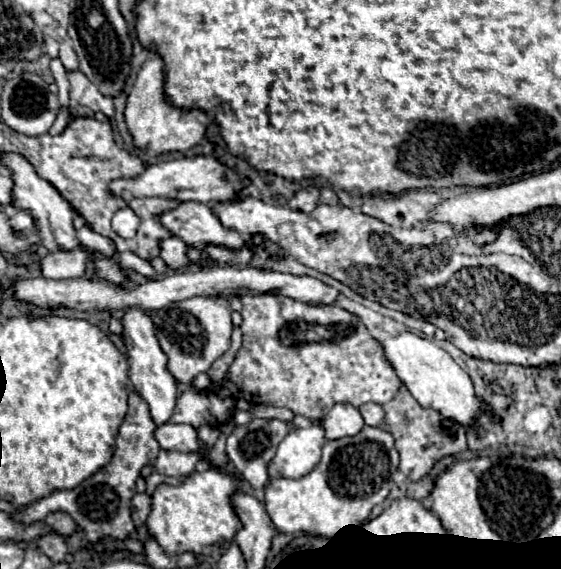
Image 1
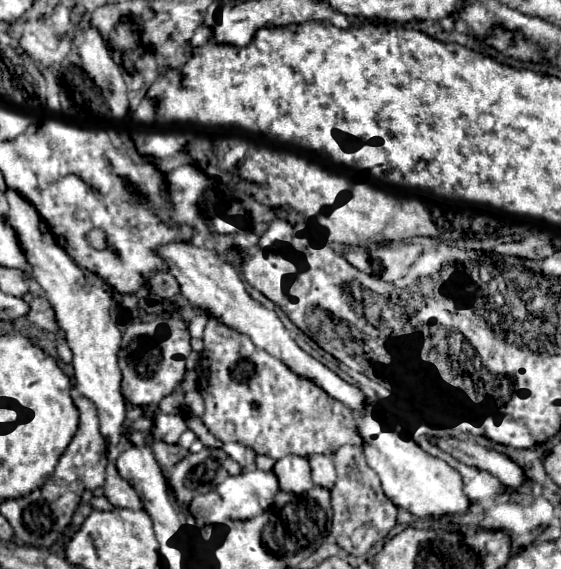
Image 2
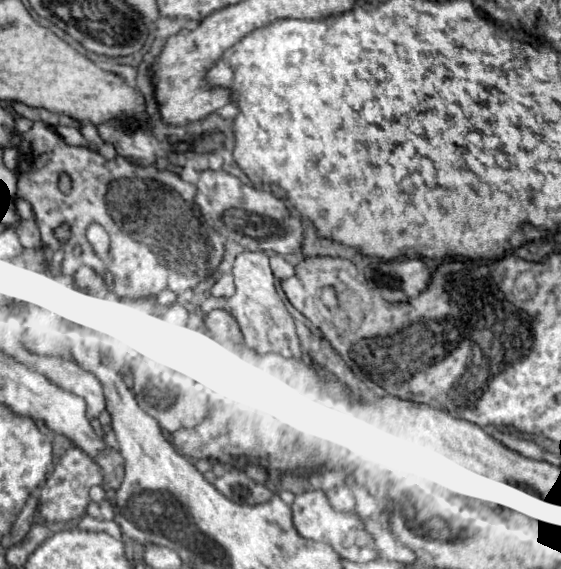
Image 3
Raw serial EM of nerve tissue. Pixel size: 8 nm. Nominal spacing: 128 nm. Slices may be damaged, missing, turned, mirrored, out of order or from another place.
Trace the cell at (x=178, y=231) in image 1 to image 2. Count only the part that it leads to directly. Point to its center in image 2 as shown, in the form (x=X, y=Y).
(x=211, y=285)

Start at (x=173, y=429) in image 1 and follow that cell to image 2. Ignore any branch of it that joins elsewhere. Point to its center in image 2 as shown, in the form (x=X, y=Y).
(x=138, y=465)

